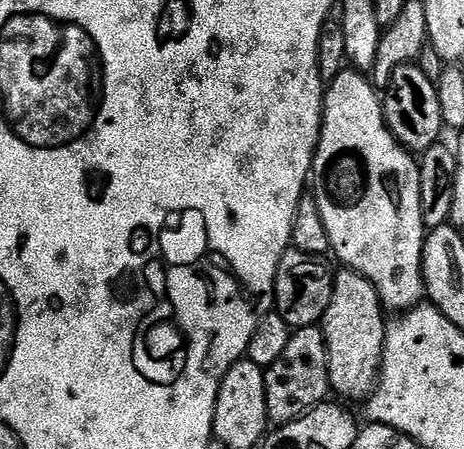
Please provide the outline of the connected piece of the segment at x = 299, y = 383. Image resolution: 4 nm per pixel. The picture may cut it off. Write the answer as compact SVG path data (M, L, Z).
M320 327L298 328L293 332L287 350L283 350L279 362L264 369L267 390L267 414L274 425L290 424L299 416L304 416L310 408L317 407L330 395L329 363L325 335Z

